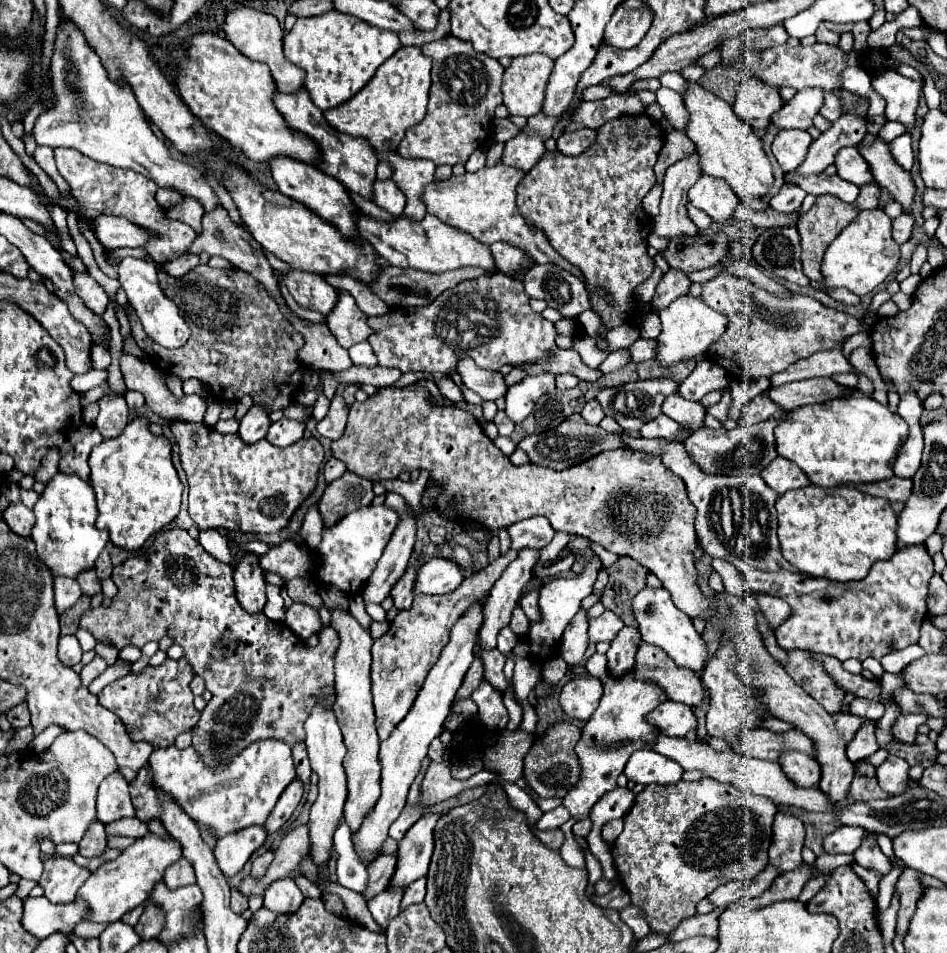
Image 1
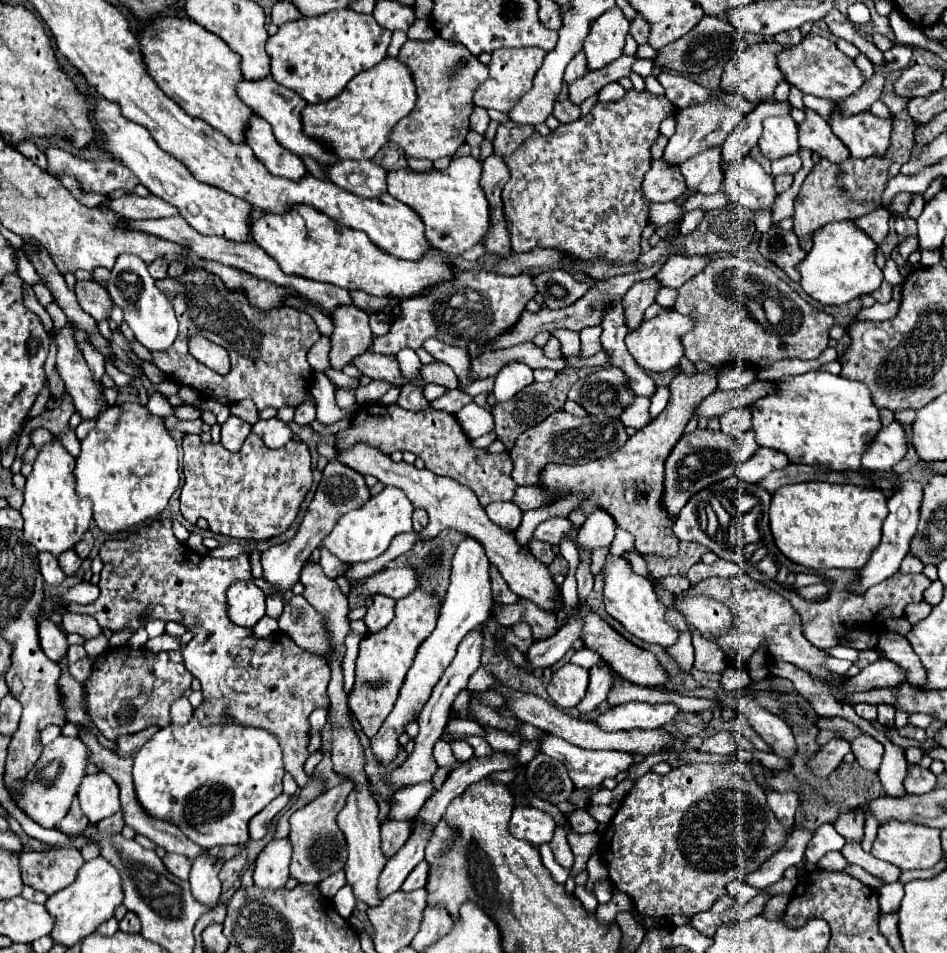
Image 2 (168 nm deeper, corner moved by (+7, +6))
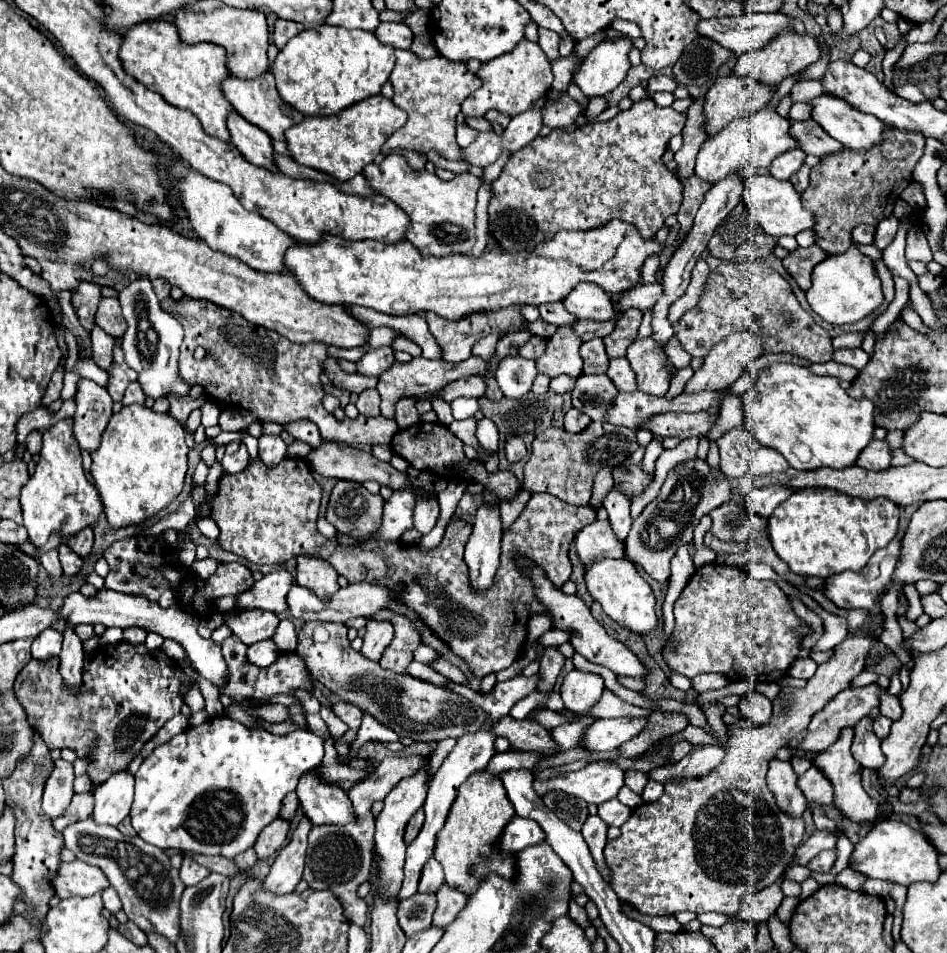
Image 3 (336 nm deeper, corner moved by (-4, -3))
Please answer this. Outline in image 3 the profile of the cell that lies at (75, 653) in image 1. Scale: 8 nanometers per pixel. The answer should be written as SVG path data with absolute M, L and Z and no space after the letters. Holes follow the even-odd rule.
M45 629L31 647L31 653L35 659L39 661L47 661L51 657L59 657L61 653L61 645L63 645L63 635L55 629Z

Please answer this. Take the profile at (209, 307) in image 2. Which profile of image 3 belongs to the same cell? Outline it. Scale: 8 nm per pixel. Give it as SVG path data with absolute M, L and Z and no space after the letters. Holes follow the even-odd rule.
M183 299L183 301L171 301L173 313L181 319L181 325L185 325L185 341L181 347L181 357L179 357L179 377L187 381L191 387L199 385L203 391L213 399L219 401L223 407L243 407L259 417L259 421L277 421L277 423L293 423L299 419L309 419L313 421L321 437L327 441L339 441L345 445L389 445L391 437L397 433L395 429L397 423L393 419L385 419L383 415L379 417L365 417L359 415L357 419L347 419L339 423L329 411L323 407L323 385L321 385L321 373L323 373L323 361L329 357L327 345L323 343L293 343L279 335L277 331L251 325L247 323L241 315L235 315L233 311L221 309L213 305L211 301L195 301L195 299ZM201 345L205 347L211 355L203 361L195 361L193 349Z

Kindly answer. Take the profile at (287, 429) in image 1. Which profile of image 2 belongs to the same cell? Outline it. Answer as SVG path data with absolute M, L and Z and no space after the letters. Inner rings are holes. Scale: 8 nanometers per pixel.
M276 418L258 420L258 422L252 426L252 432L258 434L268 448L282 448L282 446L292 438L290 428L288 428L284 422L276 420Z

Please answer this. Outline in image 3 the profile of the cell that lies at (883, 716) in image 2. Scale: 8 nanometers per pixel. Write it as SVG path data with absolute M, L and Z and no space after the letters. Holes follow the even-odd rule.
M883 695L881 697L881 703L879 703L879 711L881 715L897 721L901 715L903 715L903 707L899 705L899 699L893 697L893 695Z

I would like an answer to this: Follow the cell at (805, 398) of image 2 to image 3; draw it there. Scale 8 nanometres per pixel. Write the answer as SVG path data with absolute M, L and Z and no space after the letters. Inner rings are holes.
M771 365L759 373L753 387L743 393L745 427L765 447L777 449L793 469L819 467L845 469L855 465L859 453L875 433L875 407L865 397L853 399L835 377L813 375L807 367Z

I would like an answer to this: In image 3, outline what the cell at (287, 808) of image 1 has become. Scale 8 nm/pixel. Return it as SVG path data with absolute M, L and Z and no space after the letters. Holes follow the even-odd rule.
M277 817L271 825L267 825L267 829L263 829L263 833L259 833L259 839L255 843L255 851L259 859L265 859L269 855L273 855L285 841L289 831L289 823L281 817Z

